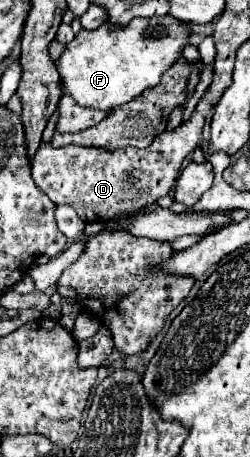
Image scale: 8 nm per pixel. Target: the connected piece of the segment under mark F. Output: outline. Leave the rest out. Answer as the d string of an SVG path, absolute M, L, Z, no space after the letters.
M172 16L134 18L122 28L104 22L92 32L82 30L66 46L56 68L62 76L64 90L70 92L80 106L110 110L134 100L144 90L154 88L170 64L182 56L184 44L190 42L188 38L190 28Z

